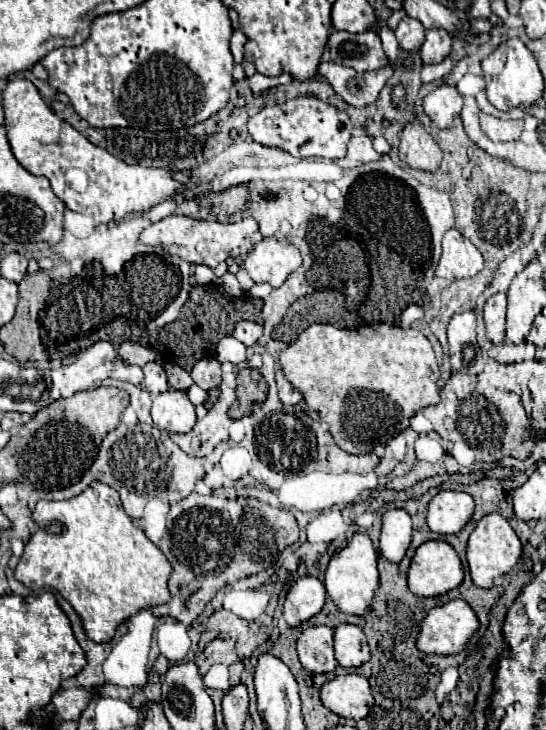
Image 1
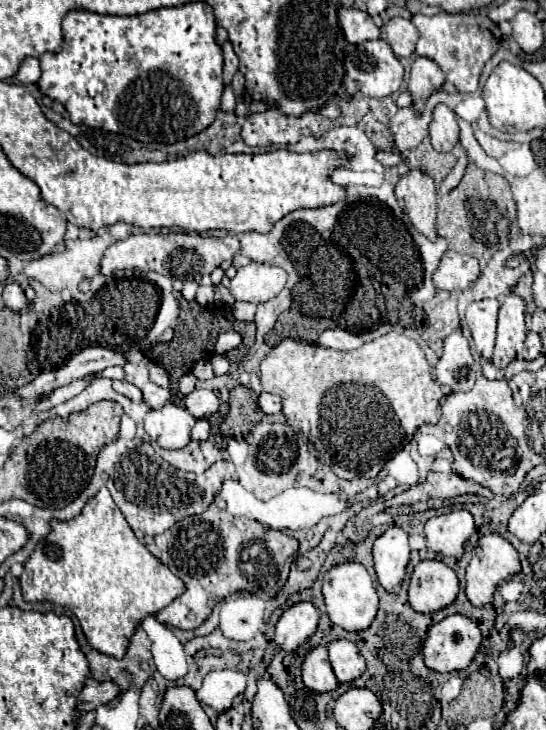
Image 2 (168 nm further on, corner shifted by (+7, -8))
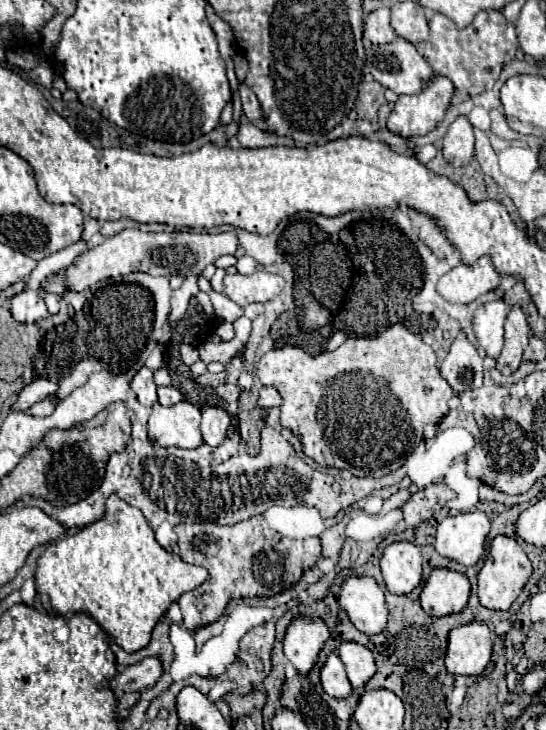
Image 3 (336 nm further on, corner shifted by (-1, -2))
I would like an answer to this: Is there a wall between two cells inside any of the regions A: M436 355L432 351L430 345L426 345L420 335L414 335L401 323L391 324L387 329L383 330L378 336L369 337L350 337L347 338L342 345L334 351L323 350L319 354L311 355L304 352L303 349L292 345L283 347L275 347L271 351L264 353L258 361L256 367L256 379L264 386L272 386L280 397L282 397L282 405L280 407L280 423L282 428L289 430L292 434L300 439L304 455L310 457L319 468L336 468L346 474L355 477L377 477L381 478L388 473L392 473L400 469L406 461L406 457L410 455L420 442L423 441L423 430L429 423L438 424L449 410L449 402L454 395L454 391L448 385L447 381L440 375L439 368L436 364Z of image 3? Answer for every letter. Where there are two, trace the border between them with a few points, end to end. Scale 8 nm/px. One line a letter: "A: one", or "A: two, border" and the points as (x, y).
A: one

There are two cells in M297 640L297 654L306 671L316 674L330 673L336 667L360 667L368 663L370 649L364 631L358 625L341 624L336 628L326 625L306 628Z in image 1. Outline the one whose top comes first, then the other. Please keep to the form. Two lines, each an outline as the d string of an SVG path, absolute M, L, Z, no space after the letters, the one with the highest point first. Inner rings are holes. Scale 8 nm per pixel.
M341 624L334 628L334 655L341 667L360 667L368 663L370 649L358 625Z
M326 625L306 628L297 640L297 654L306 671L330 673L338 667L334 655L334 628Z

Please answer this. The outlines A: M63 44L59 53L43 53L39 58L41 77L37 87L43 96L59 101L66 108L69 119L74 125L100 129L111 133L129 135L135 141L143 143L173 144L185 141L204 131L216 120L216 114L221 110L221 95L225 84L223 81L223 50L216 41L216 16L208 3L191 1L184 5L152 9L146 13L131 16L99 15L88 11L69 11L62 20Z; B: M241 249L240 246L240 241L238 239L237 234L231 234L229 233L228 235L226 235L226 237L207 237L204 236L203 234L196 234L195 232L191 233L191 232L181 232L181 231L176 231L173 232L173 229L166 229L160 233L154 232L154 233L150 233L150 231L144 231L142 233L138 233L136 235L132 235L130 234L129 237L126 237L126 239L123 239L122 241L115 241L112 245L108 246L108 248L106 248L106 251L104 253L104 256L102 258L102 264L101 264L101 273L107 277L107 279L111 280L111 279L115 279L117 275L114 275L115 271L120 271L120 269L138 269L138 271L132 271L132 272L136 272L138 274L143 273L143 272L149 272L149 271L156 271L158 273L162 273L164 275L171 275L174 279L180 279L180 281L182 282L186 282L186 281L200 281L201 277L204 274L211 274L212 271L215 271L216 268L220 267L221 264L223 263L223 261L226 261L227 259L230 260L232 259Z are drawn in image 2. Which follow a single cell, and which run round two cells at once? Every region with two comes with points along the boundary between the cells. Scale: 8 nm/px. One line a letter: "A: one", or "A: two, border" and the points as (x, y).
A: one
B: one

